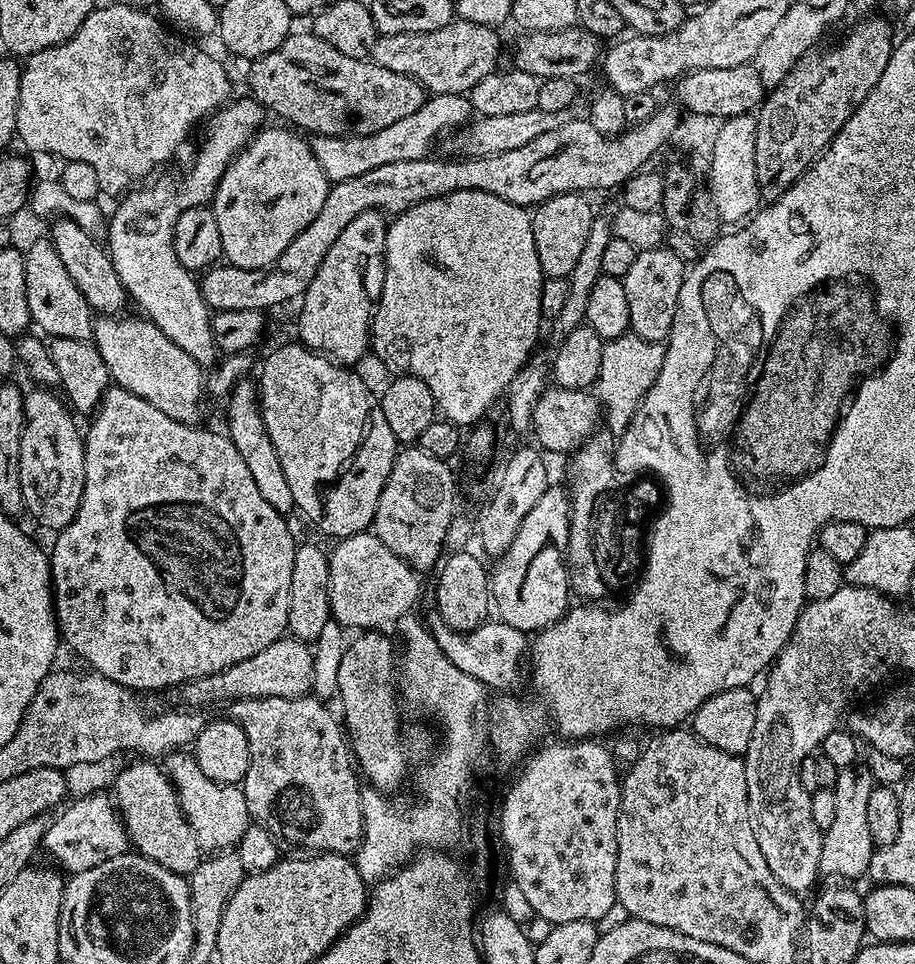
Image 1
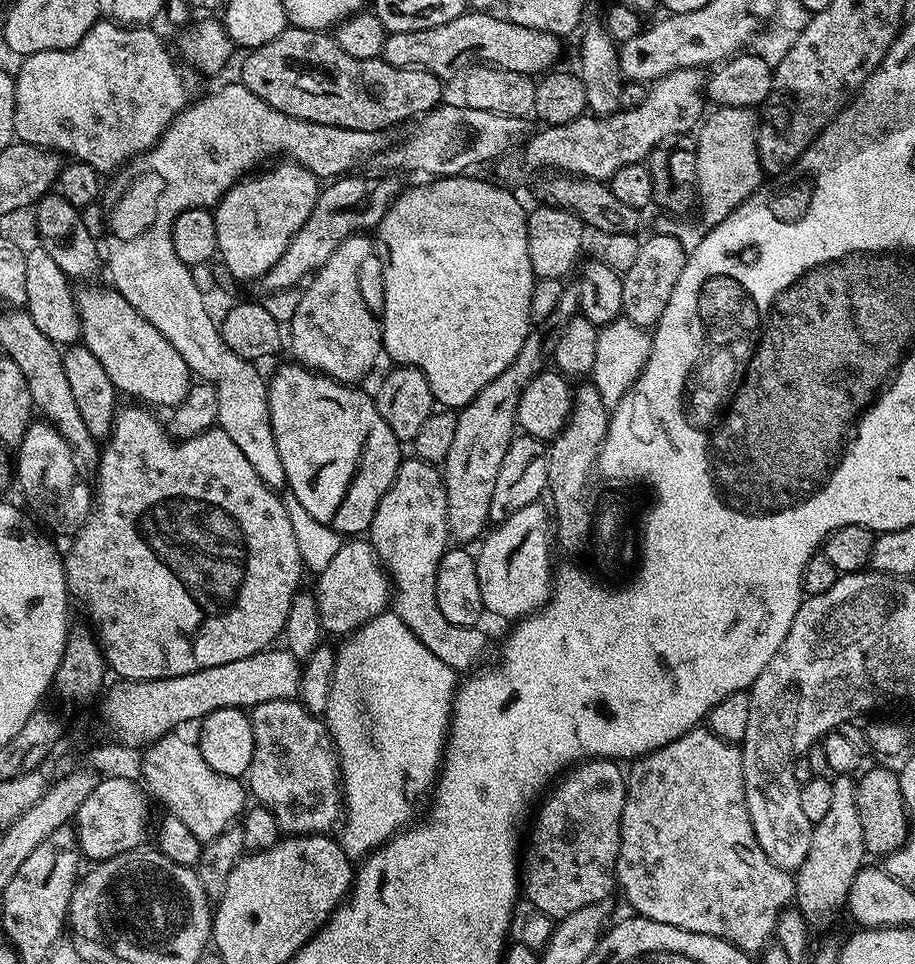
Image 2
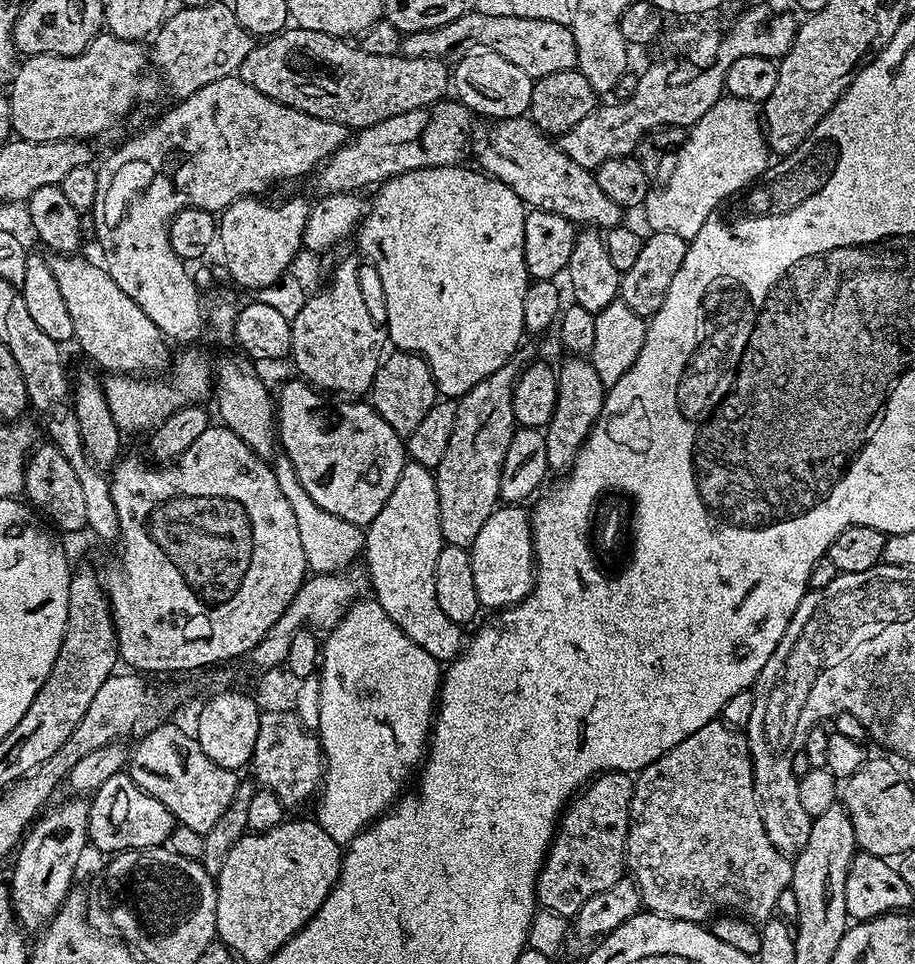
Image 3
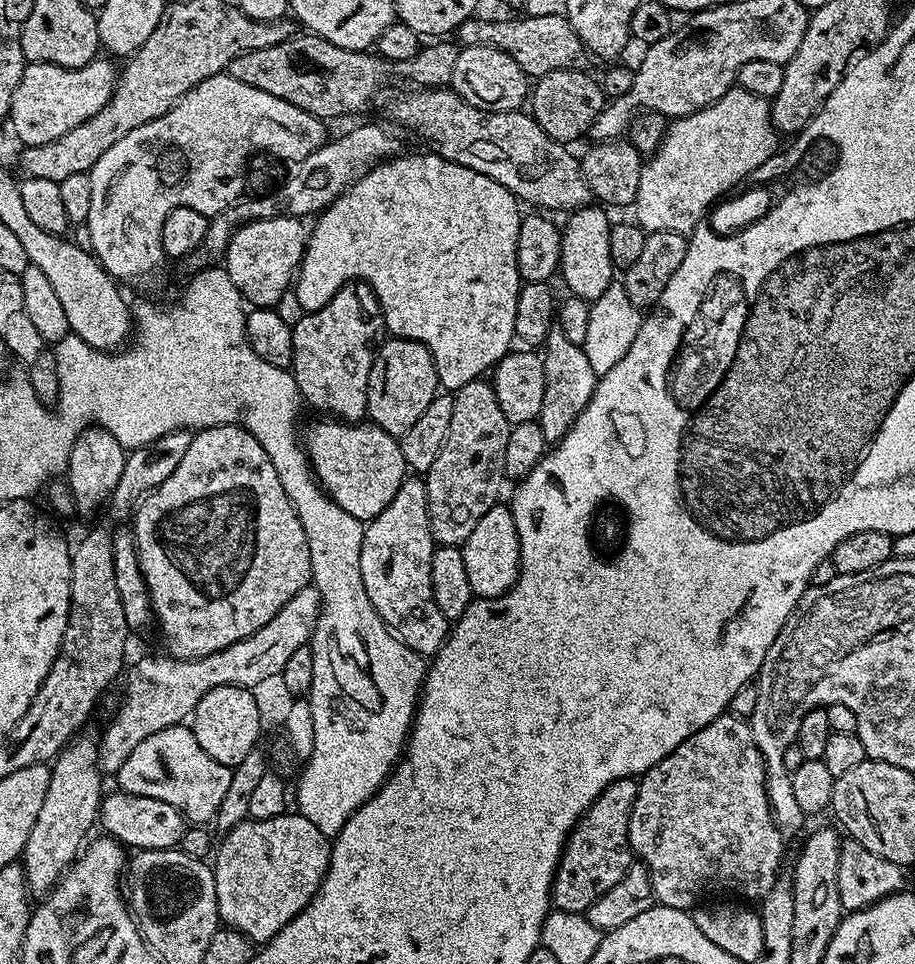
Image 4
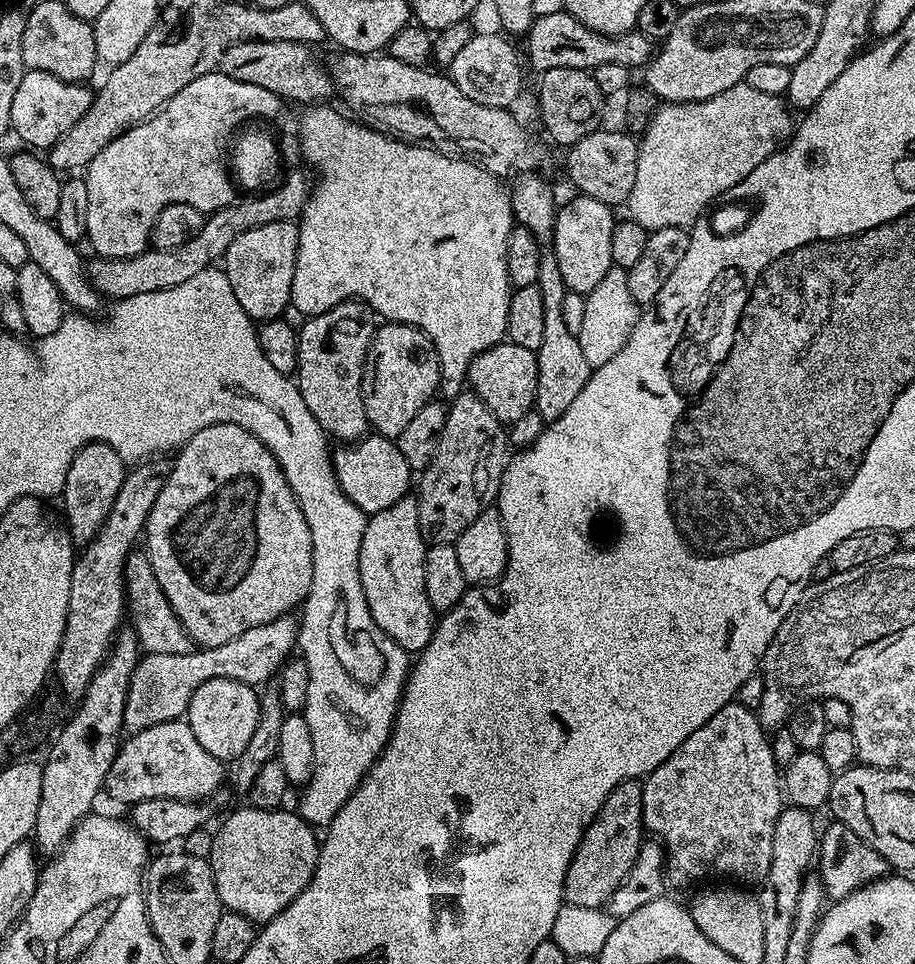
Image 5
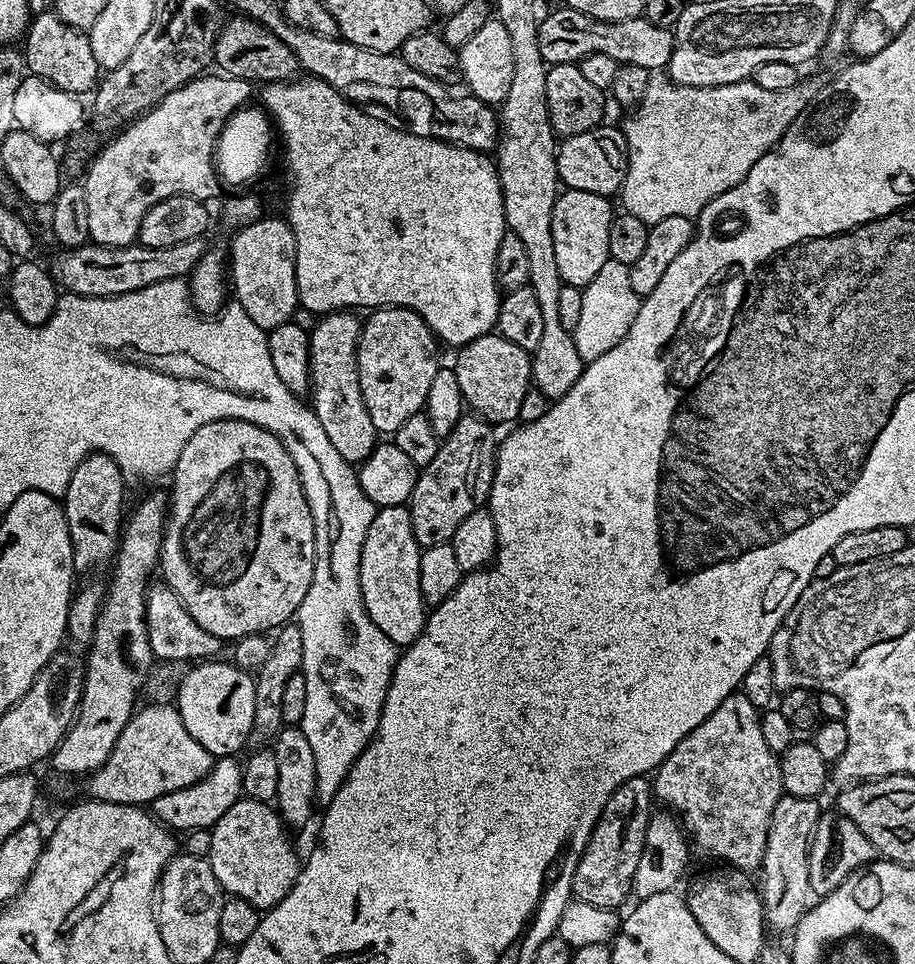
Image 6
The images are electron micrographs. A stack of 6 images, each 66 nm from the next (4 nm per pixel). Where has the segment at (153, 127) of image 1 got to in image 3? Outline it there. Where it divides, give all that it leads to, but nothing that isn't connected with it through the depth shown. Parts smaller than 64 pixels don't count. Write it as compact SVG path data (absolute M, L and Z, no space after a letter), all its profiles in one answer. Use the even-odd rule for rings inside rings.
M111 34L96 36L90 46L86 46L86 50L77 56L42 54L27 57L17 67L10 81L8 101L13 133L19 139L30 142L84 140L88 136L100 136L107 128L114 127L119 120L126 119L128 111L143 98L148 68L150 72L150 56L143 43L123 40Z

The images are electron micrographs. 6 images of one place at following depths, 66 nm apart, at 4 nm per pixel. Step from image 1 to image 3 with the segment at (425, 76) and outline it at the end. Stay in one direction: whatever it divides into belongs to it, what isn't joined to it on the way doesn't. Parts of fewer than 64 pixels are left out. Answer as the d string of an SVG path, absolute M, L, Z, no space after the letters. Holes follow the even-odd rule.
M473 10L462 14L454 22L441 28L431 28L425 32L409 32L401 39L400 52L410 58L438 58L447 61L448 56L455 57L472 49L485 52L497 52L514 62L532 76L533 81L541 80L546 74L576 68L576 47L574 34L567 24L522 18L513 14L491 16L488 12Z

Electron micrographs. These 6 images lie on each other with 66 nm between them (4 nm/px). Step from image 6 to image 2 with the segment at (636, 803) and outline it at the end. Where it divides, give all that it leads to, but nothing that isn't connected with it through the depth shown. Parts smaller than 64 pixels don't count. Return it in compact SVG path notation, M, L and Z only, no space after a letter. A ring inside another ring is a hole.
M585 760L583 764L567 769L539 801L540 813L532 824L532 849L526 852L526 875L522 880L526 900L528 896L535 911L553 918L569 916L574 910L582 910L582 906L605 903L612 888L614 892L617 887L620 827L628 793L626 772L620 768L623 767L615 760Z

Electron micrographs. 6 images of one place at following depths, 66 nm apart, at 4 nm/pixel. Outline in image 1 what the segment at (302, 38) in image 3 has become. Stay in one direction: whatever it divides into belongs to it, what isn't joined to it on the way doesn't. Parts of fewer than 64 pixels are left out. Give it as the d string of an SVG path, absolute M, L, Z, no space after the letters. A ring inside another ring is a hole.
M311 30L293 31L281 44L272 47L270 54L251 61L248 88L251 99L257 100L269 113L281 116L293 129L318 136L365 136L386 130L401 118L407 118L422 106L426 99L424 87L406 74L394 74L386 66L378 66L370 58L359 60L334 50L330 42L322 42Z

